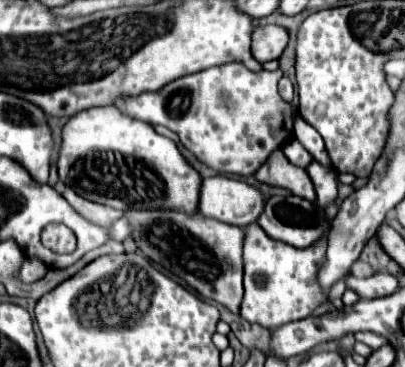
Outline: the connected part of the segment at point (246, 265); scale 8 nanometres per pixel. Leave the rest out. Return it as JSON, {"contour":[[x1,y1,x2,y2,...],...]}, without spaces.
{"contour":[[259,224,247,226,243,242,243,270,245,270,245,298,241,316,263,328,277,328,293,320,307,318,317,306,327,300,327,292,317,282,317,270,325,262,327,242,317,242,309,250,297,250,285,242,269,238]]}

